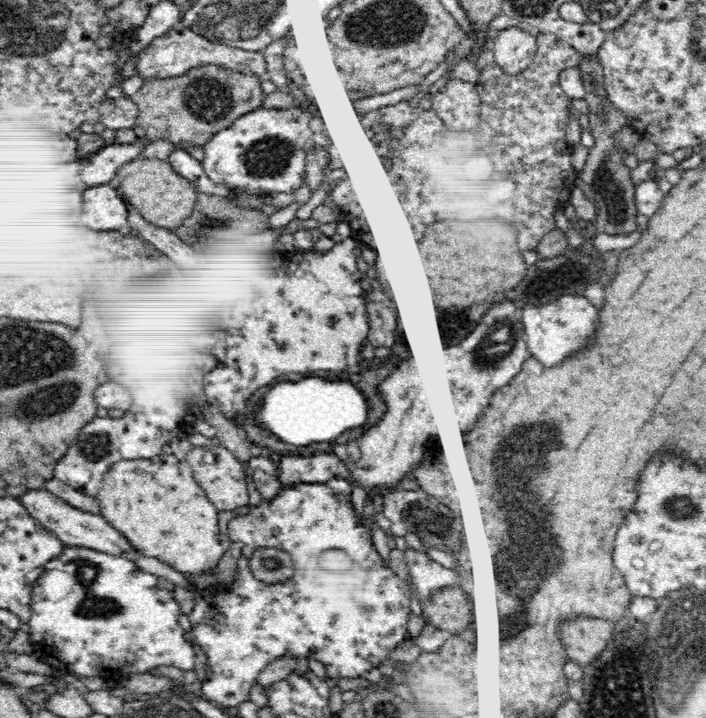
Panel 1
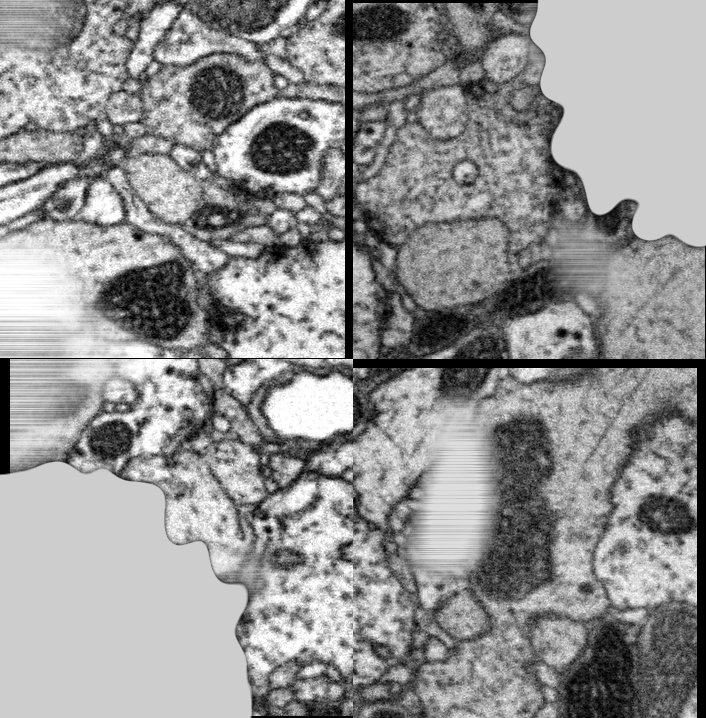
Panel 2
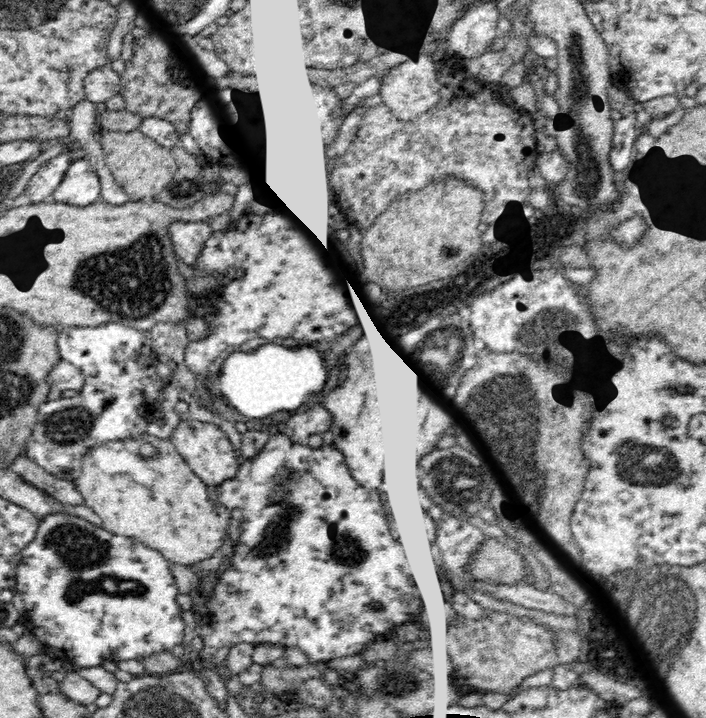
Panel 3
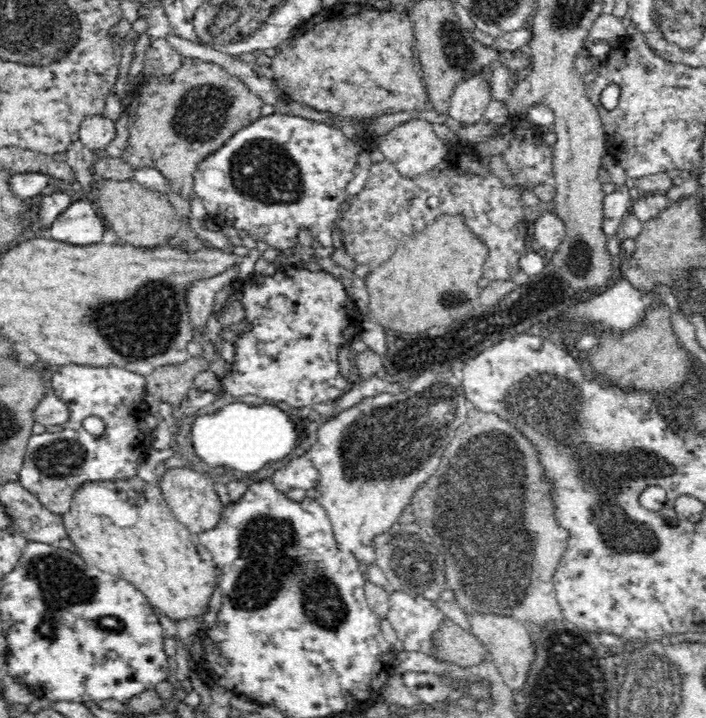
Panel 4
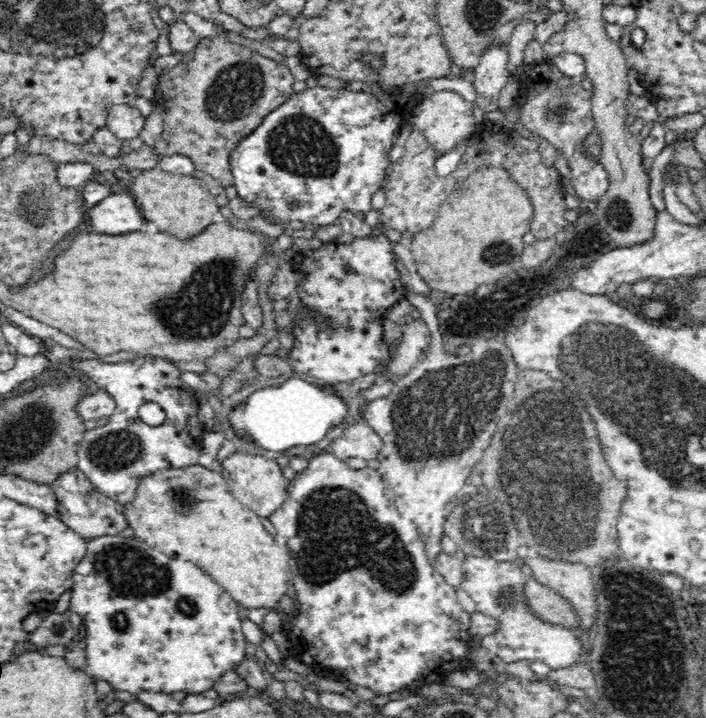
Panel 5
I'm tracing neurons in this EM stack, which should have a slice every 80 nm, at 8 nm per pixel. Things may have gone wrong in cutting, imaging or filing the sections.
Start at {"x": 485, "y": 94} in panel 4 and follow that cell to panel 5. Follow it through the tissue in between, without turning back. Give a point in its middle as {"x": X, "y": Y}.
{"x": 490, "y": 75}

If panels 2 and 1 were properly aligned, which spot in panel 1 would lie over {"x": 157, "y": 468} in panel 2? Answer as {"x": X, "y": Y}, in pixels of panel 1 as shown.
{"x": 139, "y": 472}

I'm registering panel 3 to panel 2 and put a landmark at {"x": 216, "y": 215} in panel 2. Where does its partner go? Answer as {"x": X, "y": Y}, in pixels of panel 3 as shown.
{"x": 189, "y": 186}

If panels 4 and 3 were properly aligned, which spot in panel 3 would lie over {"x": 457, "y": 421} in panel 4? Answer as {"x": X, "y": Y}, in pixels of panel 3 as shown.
{"x": 463, "y": 368}

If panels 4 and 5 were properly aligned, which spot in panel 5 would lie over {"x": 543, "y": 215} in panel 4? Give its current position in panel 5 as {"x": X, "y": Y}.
{"x": 580, "y": 167}

